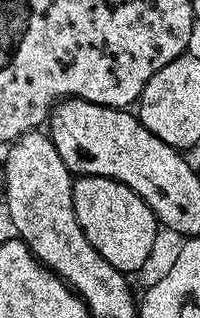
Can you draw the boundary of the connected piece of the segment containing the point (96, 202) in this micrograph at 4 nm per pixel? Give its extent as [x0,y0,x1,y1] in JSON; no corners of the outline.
[73,175,159,273]

